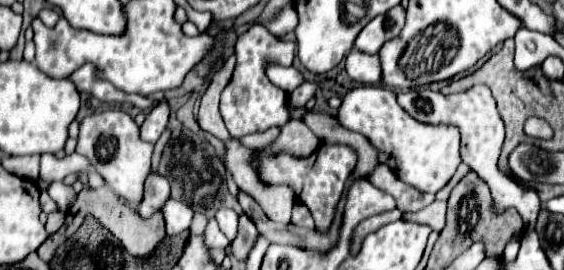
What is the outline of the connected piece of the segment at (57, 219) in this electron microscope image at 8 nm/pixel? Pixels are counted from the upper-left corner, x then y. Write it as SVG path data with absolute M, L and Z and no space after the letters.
M57 209L57 211L48 214L46 222L46 230L49 234L55 233L61 225L63 225L66 213L69 209Z

